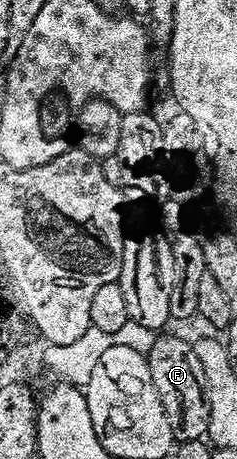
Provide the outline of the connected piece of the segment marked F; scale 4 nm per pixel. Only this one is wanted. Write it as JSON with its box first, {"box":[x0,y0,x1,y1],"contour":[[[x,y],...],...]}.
{"box":[147,336,209,442],"contour":[[[163,336],[155,337],[154,346],[147,354],[151,383],[155,383],[159,403],[163,403],[163,415],[167,415],[167,423],[171,423],[174,442],[200,441],[209,432],[209,404],[205,394],[203,363],[199,363],[199,355],[195,355],[192,340]]]}

